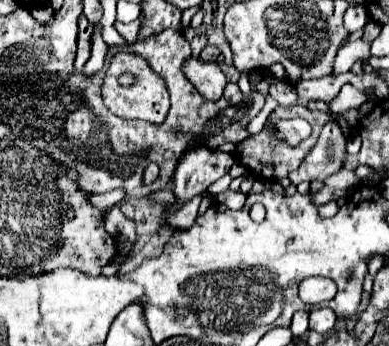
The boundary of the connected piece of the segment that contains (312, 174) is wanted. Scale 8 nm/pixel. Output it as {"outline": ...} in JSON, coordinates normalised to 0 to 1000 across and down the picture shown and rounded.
{"outline":[[[841,350],[825,373],[825,390],[794,448],[779,460],[774,483],[743,506],[748,529],[763,535],[774,523],[835,523],[856,500],[877,494],[892,454],[892,396],[877,379],[866,350]]]}

